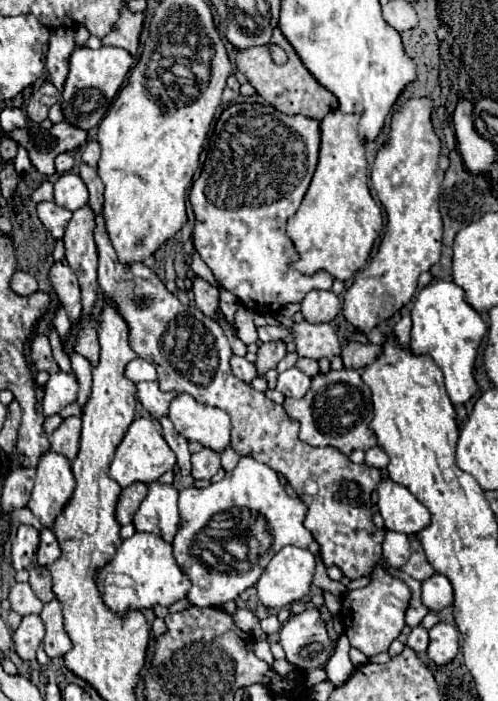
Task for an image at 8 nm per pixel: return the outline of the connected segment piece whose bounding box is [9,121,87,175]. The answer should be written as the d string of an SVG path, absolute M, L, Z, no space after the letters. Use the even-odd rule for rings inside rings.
M63 121L53 125L49 131L43 127L15 129L13 133L9 133L9 137L13 137L29 151L31 163L37 167L37 171L41 171L43 175L53 175L53 159L59 153L81 147L87 141L87 131Z

